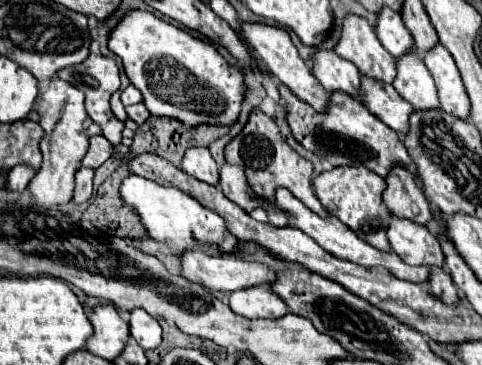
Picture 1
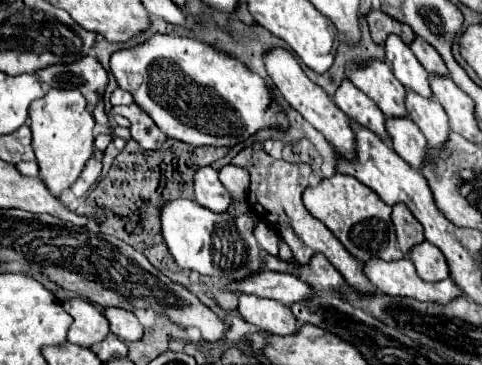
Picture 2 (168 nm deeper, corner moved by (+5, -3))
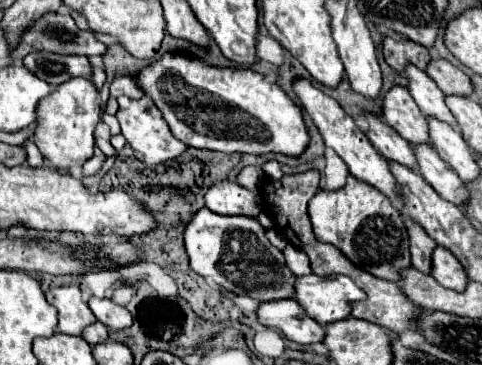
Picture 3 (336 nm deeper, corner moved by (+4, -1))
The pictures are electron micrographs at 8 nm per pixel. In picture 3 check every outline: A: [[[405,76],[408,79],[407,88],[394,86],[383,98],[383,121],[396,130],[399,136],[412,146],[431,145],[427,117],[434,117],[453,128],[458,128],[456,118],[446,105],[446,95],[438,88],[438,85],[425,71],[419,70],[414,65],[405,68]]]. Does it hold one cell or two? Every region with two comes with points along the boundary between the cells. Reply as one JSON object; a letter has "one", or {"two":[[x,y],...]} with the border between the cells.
{"A":{"two":[[407,88],[418,109],[426,117]]}}

